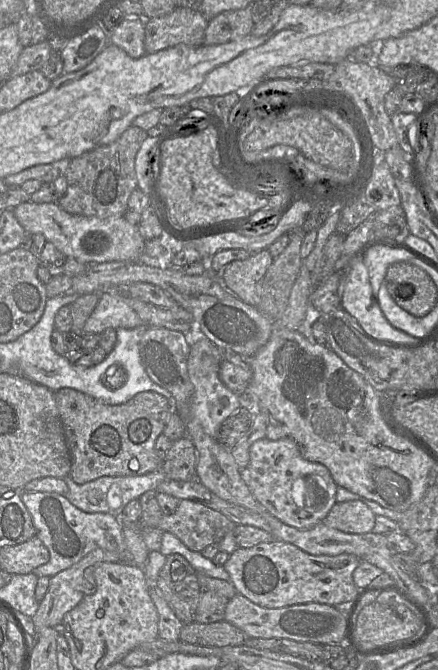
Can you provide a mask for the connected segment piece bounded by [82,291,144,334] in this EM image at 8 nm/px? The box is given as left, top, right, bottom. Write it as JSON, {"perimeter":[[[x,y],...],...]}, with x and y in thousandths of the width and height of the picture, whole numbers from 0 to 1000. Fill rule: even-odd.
{"perimeter":[[[233,434],[226,437],[226,451],[215,461],[212,467],[199,476],[189,497],[217,497],[231,499],[249,490],[269,491],[288,490],[299,491],[326,485],[324,476],[317,470],[297,458],[297,455],[283,448],[283,442],[276,434]]]}

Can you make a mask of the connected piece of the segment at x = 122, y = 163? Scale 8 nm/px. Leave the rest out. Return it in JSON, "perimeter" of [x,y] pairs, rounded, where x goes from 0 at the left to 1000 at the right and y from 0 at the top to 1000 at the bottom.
{"perimeter":[[[297,188],[256,213],[164,236],[148,261],[153,285],[132,297],[137,309],[169,321],[224,325],[283,322],[295,294],[315,281],[308,258],[311,230],[336,204],[336,196]]]}

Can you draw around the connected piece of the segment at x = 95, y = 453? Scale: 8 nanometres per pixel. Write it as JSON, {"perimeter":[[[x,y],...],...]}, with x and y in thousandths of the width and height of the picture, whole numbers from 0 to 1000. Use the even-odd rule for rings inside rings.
{"perimeter":[[[144,579],[126,585],[126,596],[162,679],[158,710],[171,721],[194,722],[235,710],[317,710],[368,700],[372,687],[356,676],[354,661],[397,612],[386,597],[368,588],[320,585],[288,601],[251,604],[178,582]]]}

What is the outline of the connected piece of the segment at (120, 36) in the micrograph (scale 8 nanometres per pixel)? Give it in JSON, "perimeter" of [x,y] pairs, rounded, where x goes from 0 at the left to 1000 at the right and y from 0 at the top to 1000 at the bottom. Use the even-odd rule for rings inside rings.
{"perimeter":[[[283,27],[258,46],[249,46],[249,66],[258,66],[281,75],[295,85],[315,88],[331,78],[333,30],[324,27]]]}

